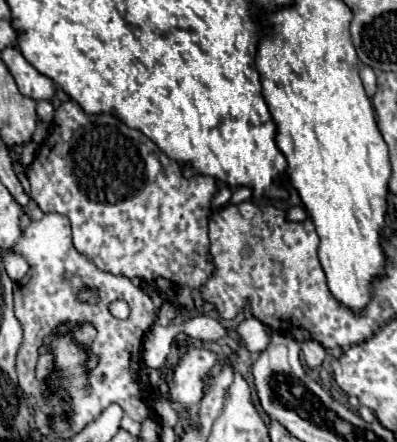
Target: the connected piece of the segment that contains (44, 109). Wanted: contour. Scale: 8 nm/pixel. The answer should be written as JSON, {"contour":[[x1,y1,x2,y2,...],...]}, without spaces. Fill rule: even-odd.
{"contour":[[38,101,36,113,38,113,38,117,40,117,42,121,50,123,50,121,52,121,52,115,54,115,54,107,52,107,50,101]]}

